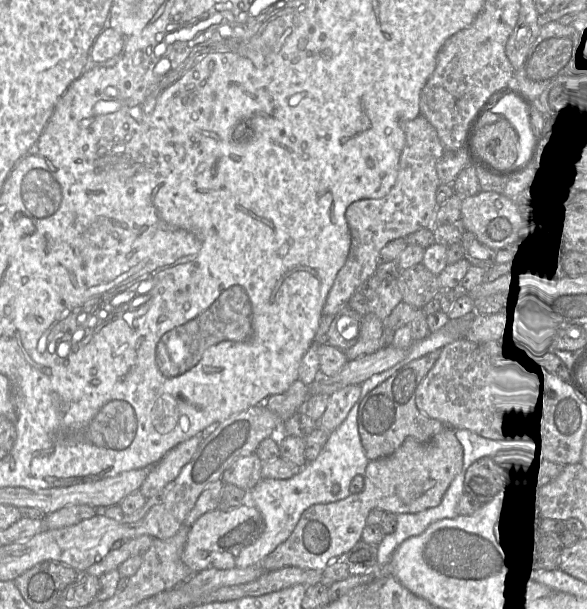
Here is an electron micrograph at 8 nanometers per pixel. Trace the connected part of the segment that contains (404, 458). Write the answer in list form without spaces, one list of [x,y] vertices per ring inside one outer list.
[[[445,428],[429,442],[406,439],[391,455],[371,460],[366,466],[364,487],[356,494],[325,504],[314,504],[300,516],[290,536],[260,563],[264,572],[283,567],[323,571],[334,559],[349,551],[359,540],[366,518],[373,509],[394,514],[417,513],[437,506],[453,478],[462,468],[462,446],[455,430]]]

